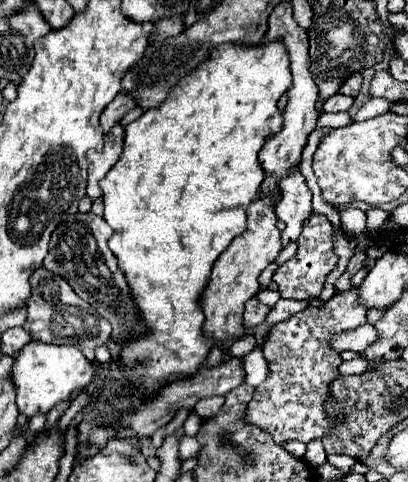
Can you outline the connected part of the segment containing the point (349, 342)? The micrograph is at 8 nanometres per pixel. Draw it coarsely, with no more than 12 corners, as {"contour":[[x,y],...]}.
{"contour":[[371,324],[331,338],[331,348],[363,352],[379,338]]}

